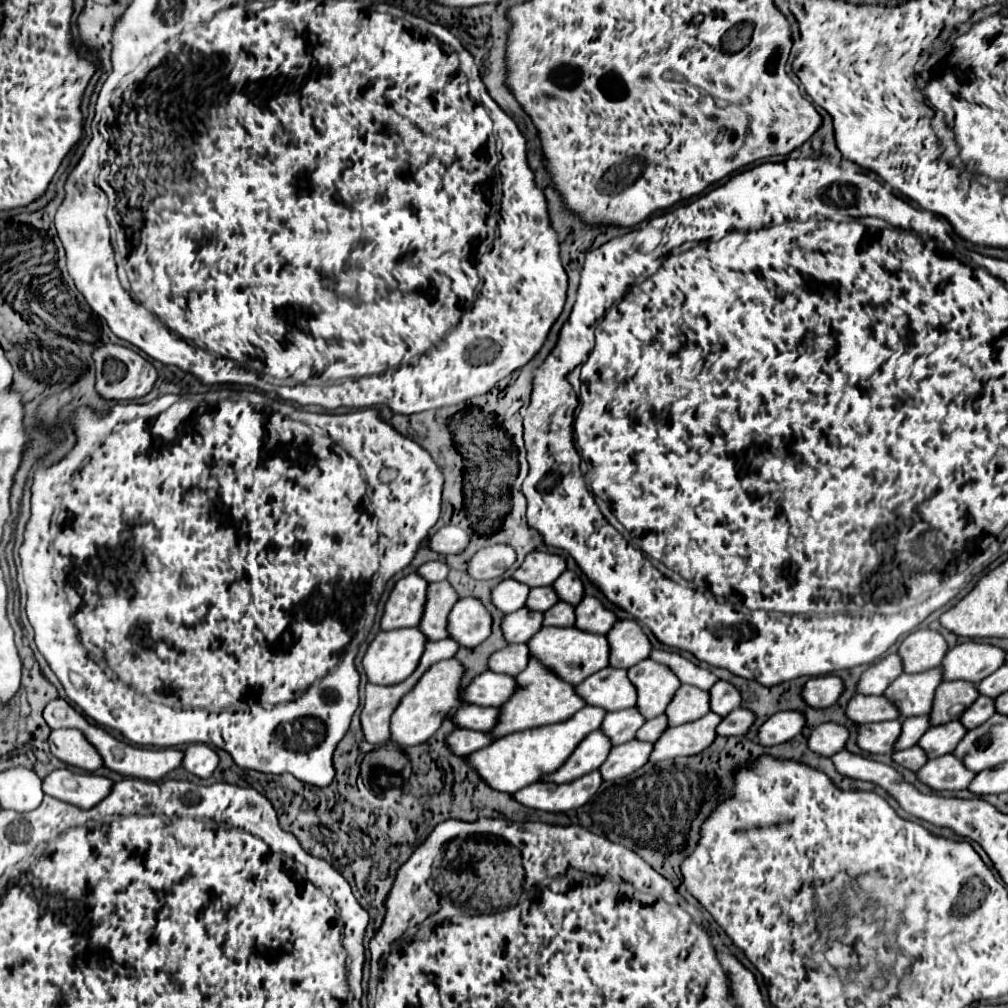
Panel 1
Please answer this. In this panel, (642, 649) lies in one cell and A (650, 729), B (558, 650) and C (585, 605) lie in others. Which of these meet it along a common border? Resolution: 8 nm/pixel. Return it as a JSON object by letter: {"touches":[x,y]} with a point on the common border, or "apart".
{"A":"apart","B":{"touches":[610,648]},"C":{"touches":[611,627]}}

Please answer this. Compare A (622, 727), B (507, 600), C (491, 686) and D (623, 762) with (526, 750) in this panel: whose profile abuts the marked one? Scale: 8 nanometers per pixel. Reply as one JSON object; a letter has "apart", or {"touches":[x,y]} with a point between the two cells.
{"A":{"touches":[602,720]},"B":"apart","C":"apart","D":"apart"}

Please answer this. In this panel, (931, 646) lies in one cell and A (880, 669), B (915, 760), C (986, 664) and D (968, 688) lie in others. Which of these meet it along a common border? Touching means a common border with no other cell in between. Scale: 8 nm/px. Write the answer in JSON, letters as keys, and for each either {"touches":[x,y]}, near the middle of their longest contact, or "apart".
{"A":{"touches":[902,661]},"B":"apart","C":{"touches":[943,657]},"D":"apart"}

